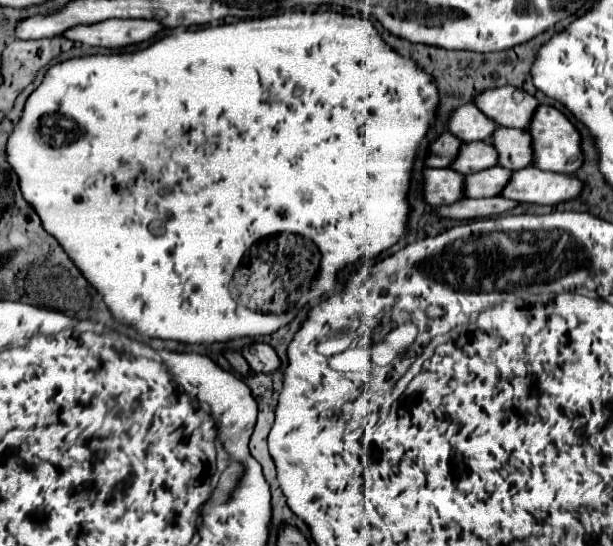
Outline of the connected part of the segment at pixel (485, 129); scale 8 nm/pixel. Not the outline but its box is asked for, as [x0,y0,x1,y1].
[448,104,498,142]

